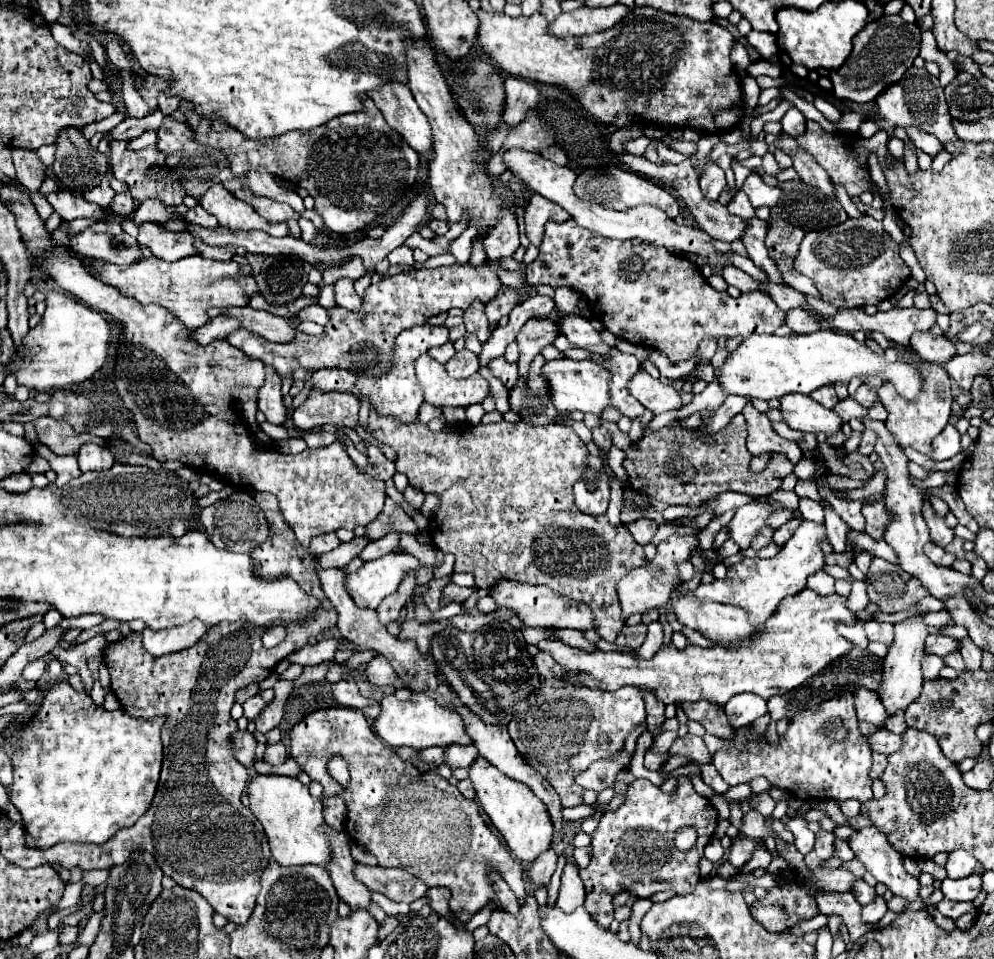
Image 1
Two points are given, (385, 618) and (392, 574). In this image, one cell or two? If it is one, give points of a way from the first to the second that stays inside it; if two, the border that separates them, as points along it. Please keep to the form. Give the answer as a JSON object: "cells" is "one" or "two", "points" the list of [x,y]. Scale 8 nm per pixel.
{"cells":"two","points":[[376,610],[386,597],[393,595],[398,590],[402,581],[410,573],[415,572]]}

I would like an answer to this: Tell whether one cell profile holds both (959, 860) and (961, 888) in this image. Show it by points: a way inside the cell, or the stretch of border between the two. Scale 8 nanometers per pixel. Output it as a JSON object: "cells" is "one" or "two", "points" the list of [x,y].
{"cells":"two","points":[[948,878],[955,880],[965,879],[966,877],[969,877],[972,873],[980,872]]}

